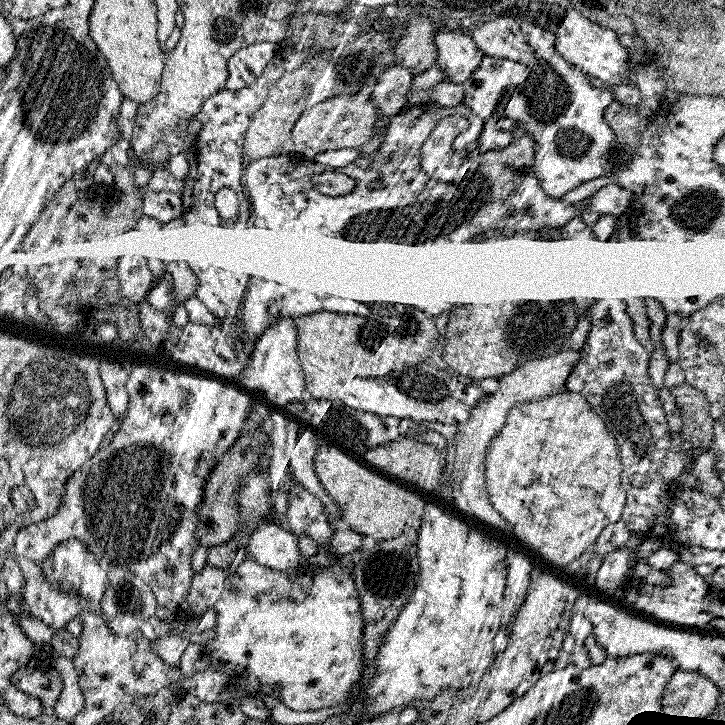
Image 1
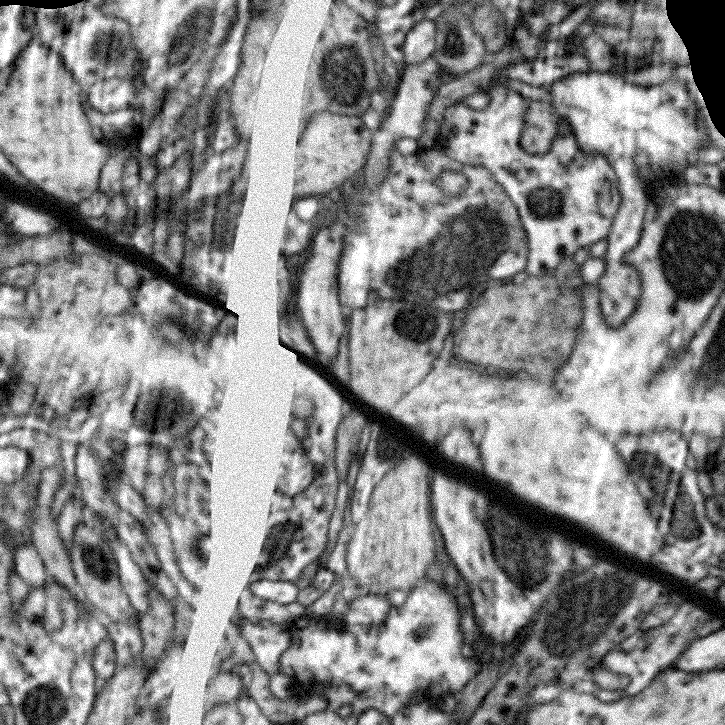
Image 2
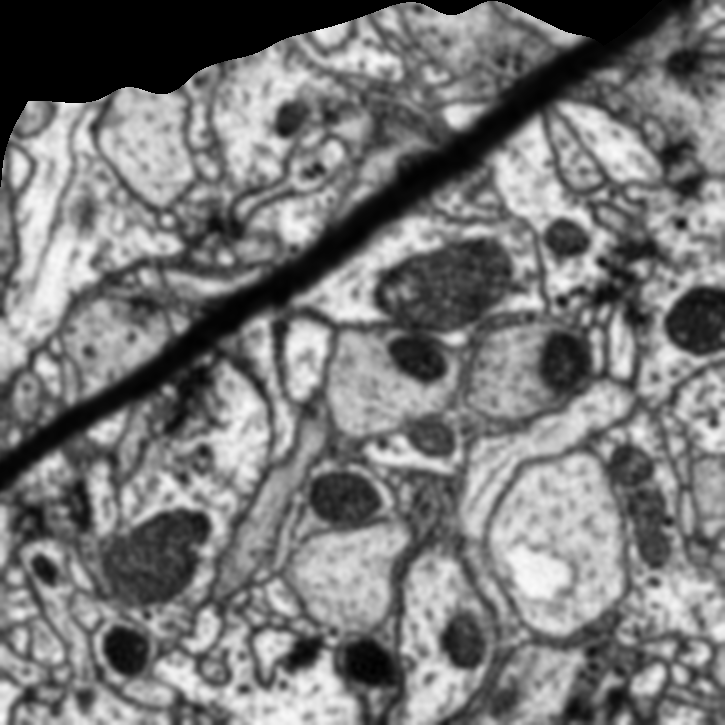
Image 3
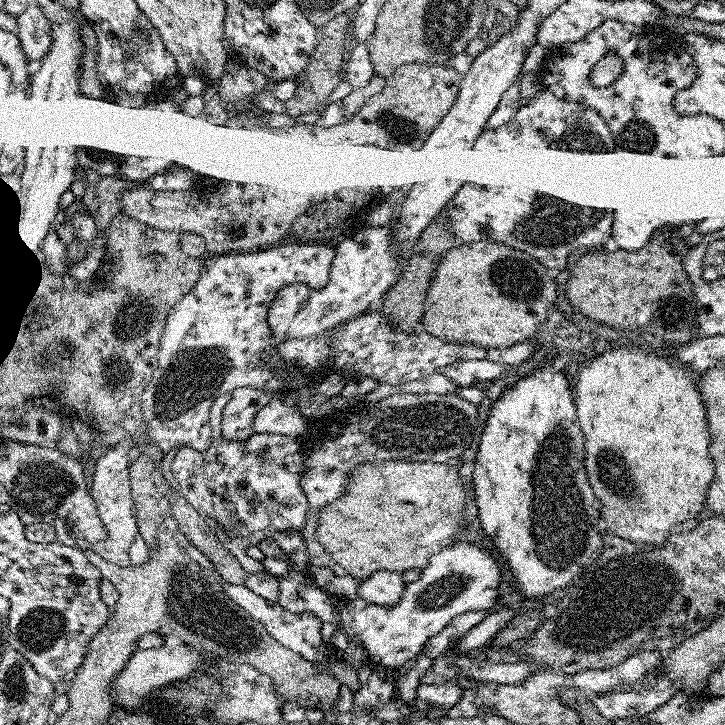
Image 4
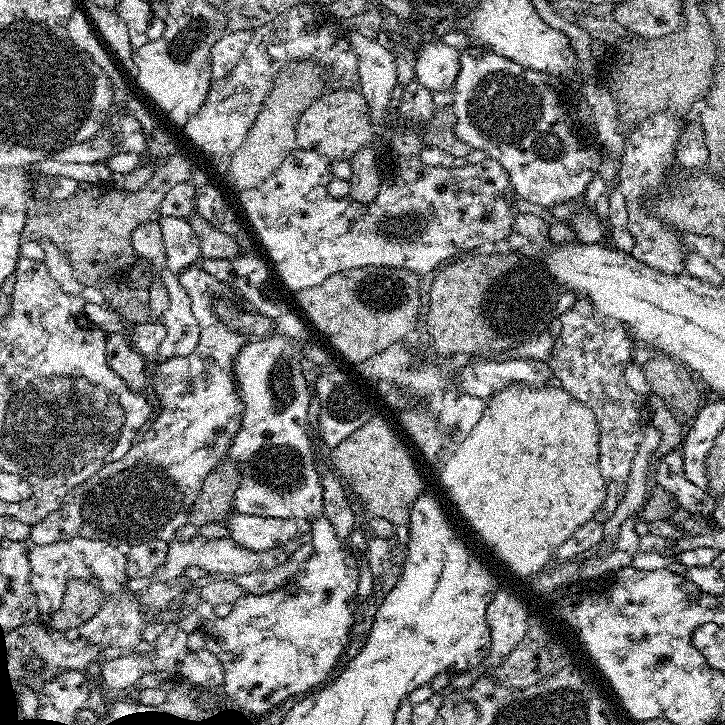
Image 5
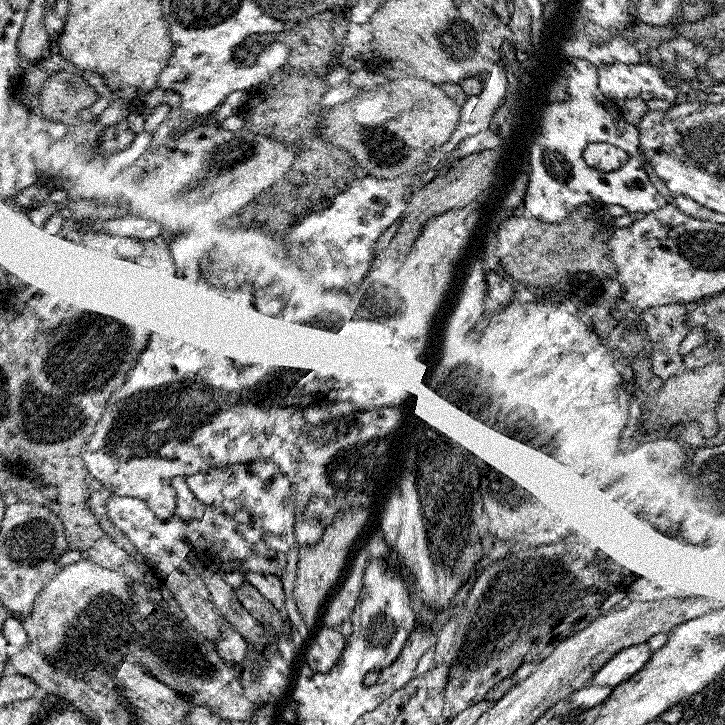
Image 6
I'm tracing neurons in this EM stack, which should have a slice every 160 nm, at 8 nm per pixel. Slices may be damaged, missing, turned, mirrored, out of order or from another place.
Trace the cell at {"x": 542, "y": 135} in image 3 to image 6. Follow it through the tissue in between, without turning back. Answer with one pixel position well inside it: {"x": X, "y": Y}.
{"x": 563, "y": 173}

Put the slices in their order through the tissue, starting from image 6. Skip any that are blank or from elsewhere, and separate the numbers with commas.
6, 4, 2, 3, 1, 5

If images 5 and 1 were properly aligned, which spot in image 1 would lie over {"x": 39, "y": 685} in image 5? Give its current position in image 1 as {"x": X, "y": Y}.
{"x": 31, "y": 724}

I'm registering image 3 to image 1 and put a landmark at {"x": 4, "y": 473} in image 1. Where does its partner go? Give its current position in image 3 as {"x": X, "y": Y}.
{"x": 4, "y": 548}

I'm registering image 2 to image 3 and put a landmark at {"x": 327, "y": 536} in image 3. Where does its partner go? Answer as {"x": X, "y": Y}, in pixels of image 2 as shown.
{"x": 383, "y": 483}

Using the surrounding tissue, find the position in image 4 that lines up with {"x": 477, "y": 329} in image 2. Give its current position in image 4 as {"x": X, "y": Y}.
{"x": 577, "y": 298}

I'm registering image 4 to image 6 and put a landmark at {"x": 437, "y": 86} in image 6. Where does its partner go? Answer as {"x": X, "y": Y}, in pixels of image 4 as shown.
{"x": 438, "y": 59}

